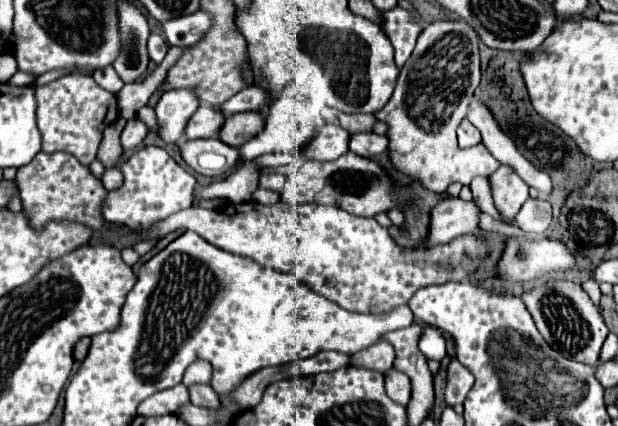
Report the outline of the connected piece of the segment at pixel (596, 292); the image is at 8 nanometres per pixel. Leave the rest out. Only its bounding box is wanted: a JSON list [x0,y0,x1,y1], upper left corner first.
[582,280,601,306]

